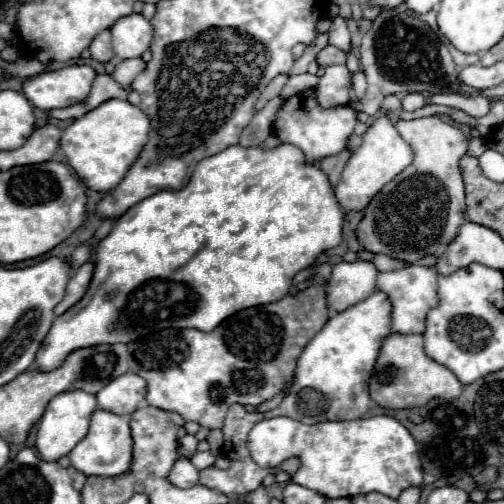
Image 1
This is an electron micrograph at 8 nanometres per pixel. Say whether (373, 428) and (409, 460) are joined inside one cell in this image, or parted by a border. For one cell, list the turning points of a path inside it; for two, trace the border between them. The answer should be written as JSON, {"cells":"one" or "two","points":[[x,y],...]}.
{"cells":"one","points":[[392,444]]}

